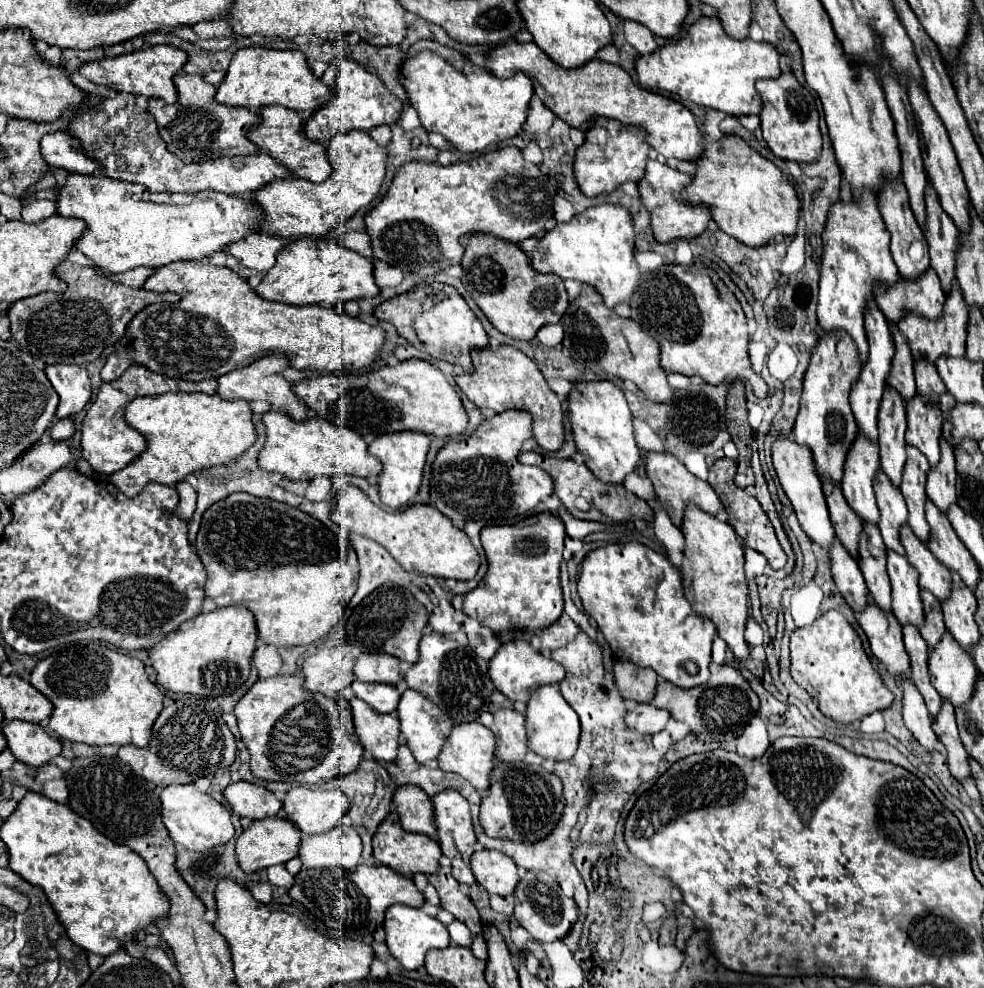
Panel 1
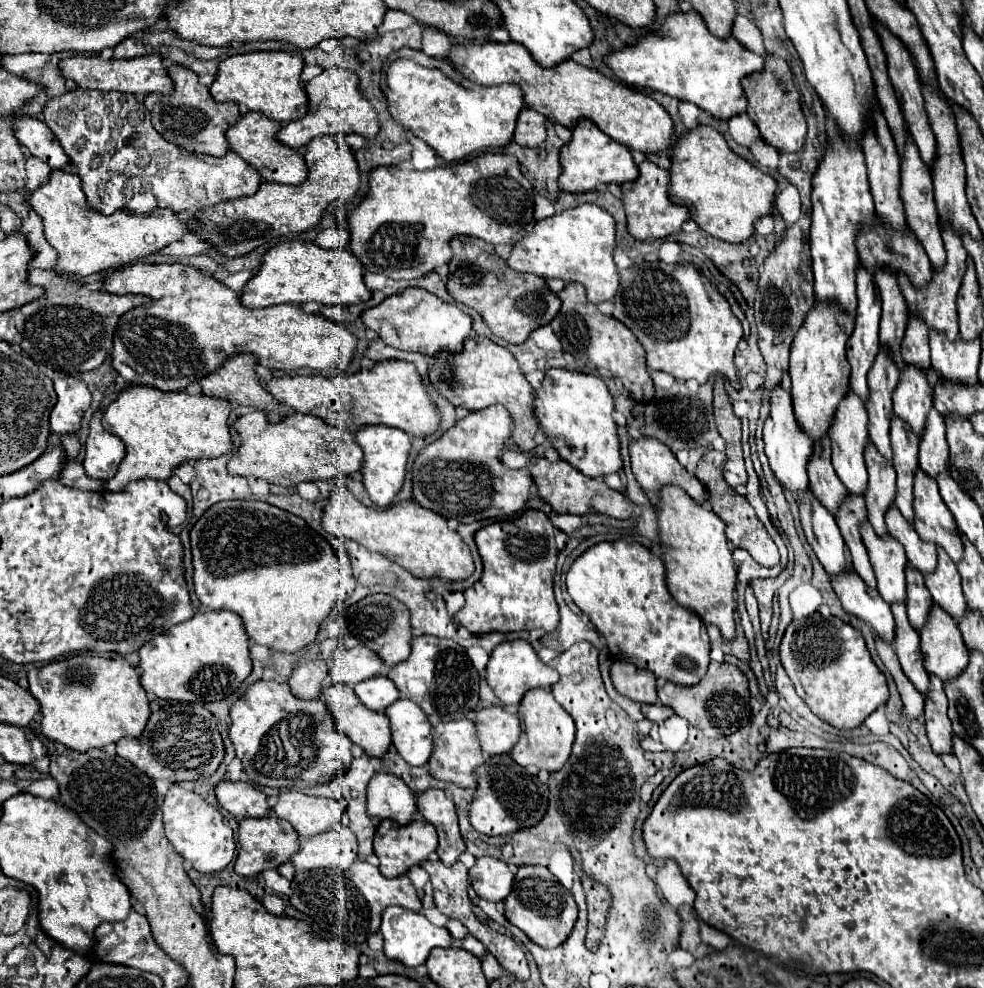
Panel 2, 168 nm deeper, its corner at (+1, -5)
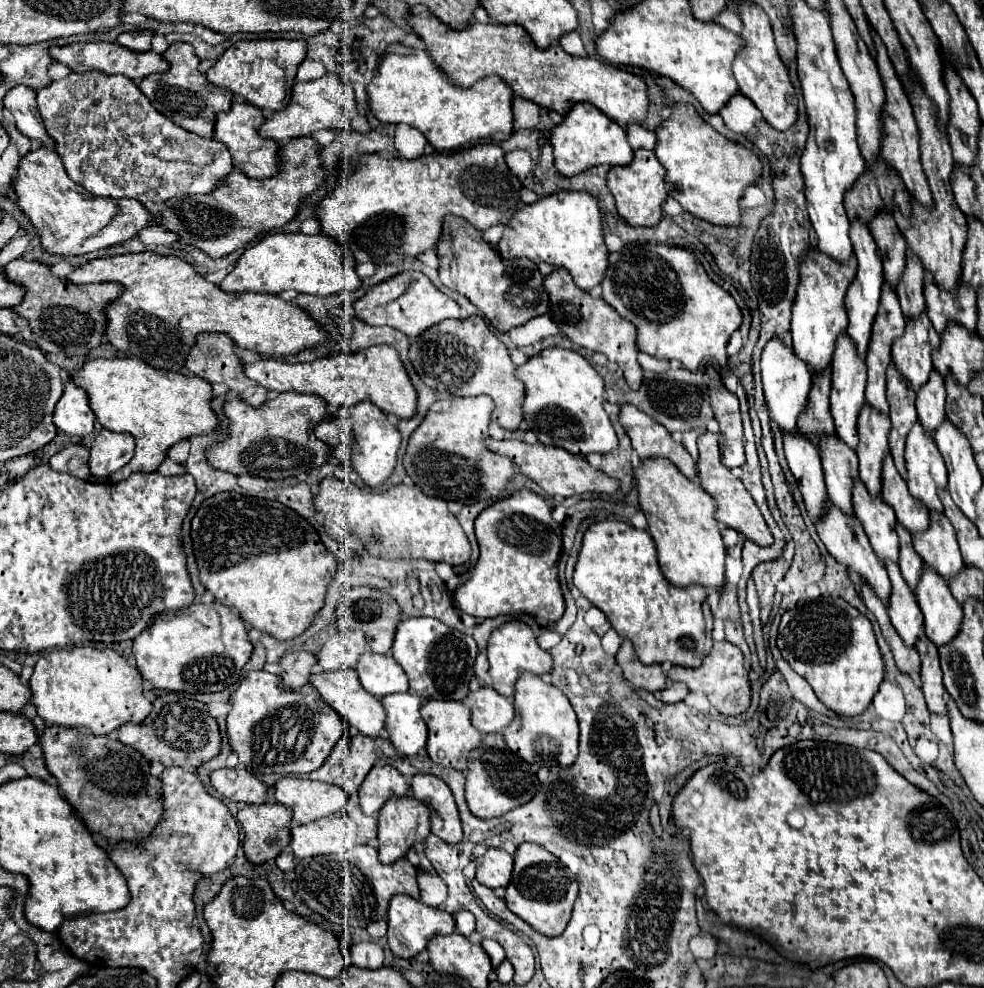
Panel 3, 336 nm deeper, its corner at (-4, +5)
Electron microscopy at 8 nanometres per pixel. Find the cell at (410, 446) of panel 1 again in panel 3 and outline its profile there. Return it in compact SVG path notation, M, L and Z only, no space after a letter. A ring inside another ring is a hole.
M367 401L351 407L341 407L329 421L325 419L315 427L315 435L321 441L327 441L327 445L333 449L333 455L343 463L349 463L357 471L361 481L373 489L379 489L395 469L397 451L401 445L399 431L395 425L387 421L387 415L379 407ZM343 417L349 419L349 425L351 425L349 437L343 437Z

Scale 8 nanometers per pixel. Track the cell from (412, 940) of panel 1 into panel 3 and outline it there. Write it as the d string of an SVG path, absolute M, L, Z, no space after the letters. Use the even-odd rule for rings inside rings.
M395 895L389 903L389 931L387 931L387 939L389 939L389 947L393 951L395 957L415 957L419 951L423 951L427 947L427 941L435 935L449 935L455 931L455 919L453 915L449 915L447 911L429 907L413 897L405 897L405 895Z

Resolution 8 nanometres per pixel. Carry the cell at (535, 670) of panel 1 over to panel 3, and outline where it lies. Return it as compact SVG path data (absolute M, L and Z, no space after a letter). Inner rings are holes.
M507 621L491 633L489 643L487 643L487 659L491 665L489 675L493 679L493 689L505 697L513 695L515 681L525 671L535 673L535 675L543 675L543 673L549 673L553 667L553 657L549 655L549 651L543 651L537 645L533 631L523 621Z

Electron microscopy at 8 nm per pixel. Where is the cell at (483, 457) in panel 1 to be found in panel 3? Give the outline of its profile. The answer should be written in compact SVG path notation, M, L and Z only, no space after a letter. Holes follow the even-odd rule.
M487 395L439 399L429 407L421 425L411 433L403 457L407 475L425 495L467 505L483 499L497 499L499 491L513 479L513 461L491 453L483 445L483 439L489 435L491 409L493 401Z

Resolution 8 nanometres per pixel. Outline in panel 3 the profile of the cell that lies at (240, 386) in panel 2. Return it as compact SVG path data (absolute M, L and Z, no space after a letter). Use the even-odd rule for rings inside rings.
M201 333L197 335L197 341L191 349L191 353L187 355L187 361L185 361L185 367L189 373L209 381L209 383L223 383L227 385L231 391L239 393L239 397L253 405L253 407L261 407L265 401L267 401L267 389L265 387L259 387L255 385L251 379L245 377L243 373L243 363L241 359L235 355L235 345L231 343L231 339L223 333Z

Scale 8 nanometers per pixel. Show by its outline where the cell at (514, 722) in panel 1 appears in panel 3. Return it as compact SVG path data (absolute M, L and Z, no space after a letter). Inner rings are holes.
M479 687L469 693L469 697L473 699L471 723L481 733L499 733L511 723L511 717L515 715L513 703L493 687Z

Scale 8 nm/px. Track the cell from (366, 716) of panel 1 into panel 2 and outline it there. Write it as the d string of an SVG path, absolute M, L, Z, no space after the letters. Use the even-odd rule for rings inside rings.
M330 685L324 689L324 701L328 705L328 709L332 711L336 723L342 727L342 731L352 739L352 743L360 745L366 755L370 757L384 757L392 745L392 737L390 737L390 723L388 717L384 713L374 713L370 709L366 709L360 699L356 697L356 693L352 691L352 687L348 685Z

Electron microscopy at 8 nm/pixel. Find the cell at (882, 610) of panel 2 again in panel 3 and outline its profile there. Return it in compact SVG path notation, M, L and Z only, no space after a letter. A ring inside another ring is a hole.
M827 501L827 507L825 507L825 515L823 515L823 521L821 517L817 519L815 523L815 529L819 533L819 539L825 543L827 551L837 557L837 561L841 561L843 565L855 569L859 573L861 579L865 579L873 589L875 593L885 601L885 605L889 603L889 591L891 591L891 583L889 583L889 577L887 577L887 571L885 571L885 565L883 561L879 561L879 557L875 555L875 551L871 549L871 543L865 535L865 529L861 525L861 521L855 517L855 515L847 515L843 513L841 509L837 509L831 501Z

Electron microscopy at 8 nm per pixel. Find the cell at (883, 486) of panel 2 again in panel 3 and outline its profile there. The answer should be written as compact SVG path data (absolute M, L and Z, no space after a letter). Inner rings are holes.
M863 405L857 421L857 435L859 435L859 447L857 447L857 457L859 457L859 477L867 485L871 495L879 495L881 489L881 465L883 457L889 453L889 415L881 413L877 409L871 409L871 405Z

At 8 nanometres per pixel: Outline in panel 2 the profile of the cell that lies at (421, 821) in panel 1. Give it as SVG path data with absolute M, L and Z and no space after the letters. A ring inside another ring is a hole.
M378 773L368 783L368 815L392 819L398 825L414 821L418 807L410 787L396 775Z

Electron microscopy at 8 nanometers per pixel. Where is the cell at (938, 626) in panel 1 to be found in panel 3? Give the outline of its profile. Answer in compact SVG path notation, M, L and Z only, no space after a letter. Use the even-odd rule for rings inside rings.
M897 523L897 535L899 535L899 567L901 567L901 573L907 581L907 585L911 589L917 587L919 583L919 575L921 575L921 569L923 569L923 559L915 553L913 549L913 543L911 543L911 533L907 529L903 529L901 523Z

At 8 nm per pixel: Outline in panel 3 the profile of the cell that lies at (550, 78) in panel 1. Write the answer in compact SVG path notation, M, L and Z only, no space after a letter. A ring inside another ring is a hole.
M411 13L405 19L423 39L425 51L433 63L457 87L467 89L487 75L497 75L507 81L517 97L535 101L559 115L565 115L571 109L569 103L587 101L621 127L627 127L629 123L643 123L647 117L647 85L641 77L591 57L573 57L557 43L547 49L539 49L519 25L483 25L473 21L461 29L449 29L431 13Z

